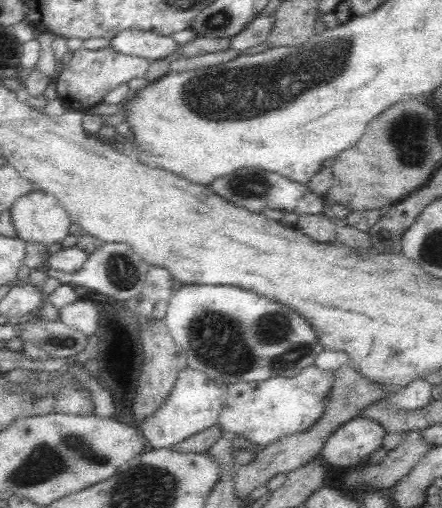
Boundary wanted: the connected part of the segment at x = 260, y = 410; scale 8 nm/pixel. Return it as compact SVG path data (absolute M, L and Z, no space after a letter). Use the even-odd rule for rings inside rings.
M316 362L293 376L272 376L260 381L238 382L227 386L227 398L219 415L220 426L229 436L240 435L252 444L264 447L283 436L310 430L327 413L334 370L320 368Z

